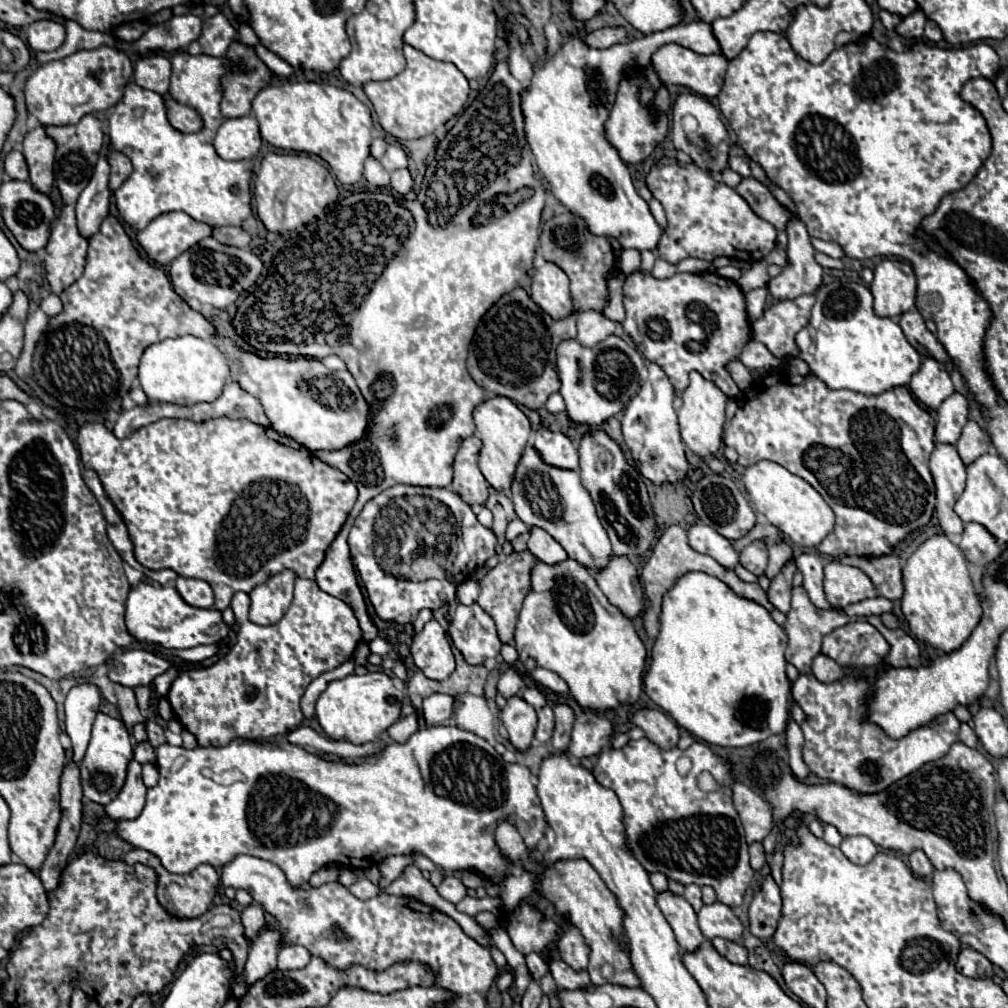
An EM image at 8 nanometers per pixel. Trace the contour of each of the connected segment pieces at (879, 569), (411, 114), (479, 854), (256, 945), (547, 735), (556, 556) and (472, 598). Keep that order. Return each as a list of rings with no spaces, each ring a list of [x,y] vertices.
[[[840,556],[836,558],[842,564],[856,566],[868,574],[872,580],[878,596],[888,600],[900,600],[904,594],[902,586],[902,572],[900,572],[900,558],[898,556],[880,556],[880,558],[858,558],[858,556]]]
[[[404,44],[404,56],[408,62],[398,76],[382,82],[366,82],[364,92],[378,114],[380,126],[388,134],[396,136],[398,140],[414,140],[432,134],[440,124],[459,114],[471,89],[464,74],[454,64],[438,62],[410,44]]]
[[[428,726],[428,728],[420,728],[418,732],[414,732],[410,736],[408,742],[404,744],[388,744],[386,748],[382,748],[376,754],[374,762],[342,762],[342,760],[324,760],[318,754],[310,754],[308,750],[304,750],[302,746],[294,746],[288,740],[280,738],[280,740],[242,740],[236,738],[232,740],[228,746],[222,748],[194,748],[194,750],[186,750],[186,748],[178,748],[178,746],[170,746],[170,744],[162,744],[160,748],[156,748],[156,766],[160,772],[160,780],[156,786],[148,788],[146,792],[146,804],[144,810],[140,812],[138,818],[134,820],[118,820],[114,822],[114,832],[126,840],[130,846],[134,848],[142,848],[148,850],[152,854],[156,854],[164,868],[172,874],[188,874],[192,872],[198,864],[210,864],[214,868],[226,866],[228,862],[232,862],[234,856],[240,854],[250,854],[262,860],[268,860],[272,864],[276,864],[288,878],[288,882],[294,888],[306,886],[310,876],[314,872],[318,872],[322,866],[326,864],[338,864],[344,868],[368,868],[374,866],[378,862],[382,862],[386,856],[394,856],[394,854],[424,854],[428,856],[436,866],[440,866],[444,872],[462,872],[462,870],[474,870],[478,874],[482,874],[484,878],[492,880],[498,876],[504,876],[512,870],[512,862],[500,852],[494,834],[490,834],[490,830],[494,830],[500,822],[524,822],[524,834],[522,840],[526,844],[526,848],[530,852],[534,852],[538,848],[538,842],[544,838],[546,832],[546,818],[540,806],[540,798],[536,794],[536,786],[530,780],[530,770],[522,764],[508,764],[502,760],[502,756],[494,750],[492,744],[488,744],[484,738],[466,732],[458,726]]]
[[[264,930],[260,932],[258,940],[250,944],[250,954],[246,962],[246,982],[252,984],[264,974],[276,970],[276,954],[278,954],[278,944],[282,940],[282,932],[278,930]]]
[[[544,706],[538,712],[538,724],[536,724],[534,738],[540,742],[548,742],[552,738],[552,730],[554,730],[554,712],[550,706]]]
[[[530,528],[530,538],[528,538],[528,550],[542,562],[546,564],[556,564],[568,558],[566,550],[546,532],[540,528]]]
[[[468,578],[468,582],[462,582],[458,586],[458,602],[460,604],[474,604],[478,600],[478,594],[480,594],[480,586],[478,581],[473,578]]]

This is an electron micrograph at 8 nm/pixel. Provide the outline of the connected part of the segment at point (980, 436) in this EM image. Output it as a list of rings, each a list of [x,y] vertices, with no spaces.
[[[968,420],[956,442],[956,448],[958,448],[958,454],[964,460],[964,464],[970,464],[980,454],[986,454],[990,450],[990,440],[988,440],[986,432],[974,420]]]

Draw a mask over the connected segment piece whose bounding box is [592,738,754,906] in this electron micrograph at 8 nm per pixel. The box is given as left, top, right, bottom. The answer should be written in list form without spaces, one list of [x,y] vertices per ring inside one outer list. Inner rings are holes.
[[[648,738],[628,742],[620,750],[604,750],[592,768],[594,778],[616,792],[624,808],[624,826],[628,848],[648,872],[664,872],[670,880],[698,886],[714,886],[718,902],[740,906],[746,888],[754,876],[748,864],[748,844],[744,840],[742,822],[732,806],[732,790],[702,792],[696,786],[700,772],[710,772],[714,778],[732,778],[730,764],[714,756],[704,742],[694,742],[690,748],[660,750]],[[688,756],[692,768],[686,778],[676,772],[676,760]]]

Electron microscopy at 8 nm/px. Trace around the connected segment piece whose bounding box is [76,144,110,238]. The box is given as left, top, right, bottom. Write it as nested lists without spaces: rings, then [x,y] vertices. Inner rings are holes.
[[[104,144],[96,164],[96,170],[94,170],[94,176],[88,182],[88,186],[82,190],[82,194],[76,202],[78,230],[84,238],[90,238],[94,232],[98,232],[102,220],[108,214],[108,206],[110,206],[108,154],[110,154],[110,146]]]

